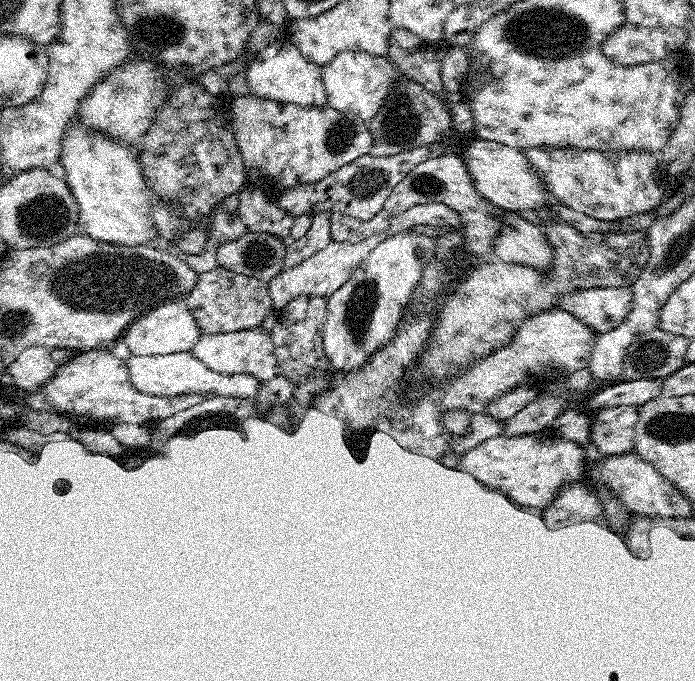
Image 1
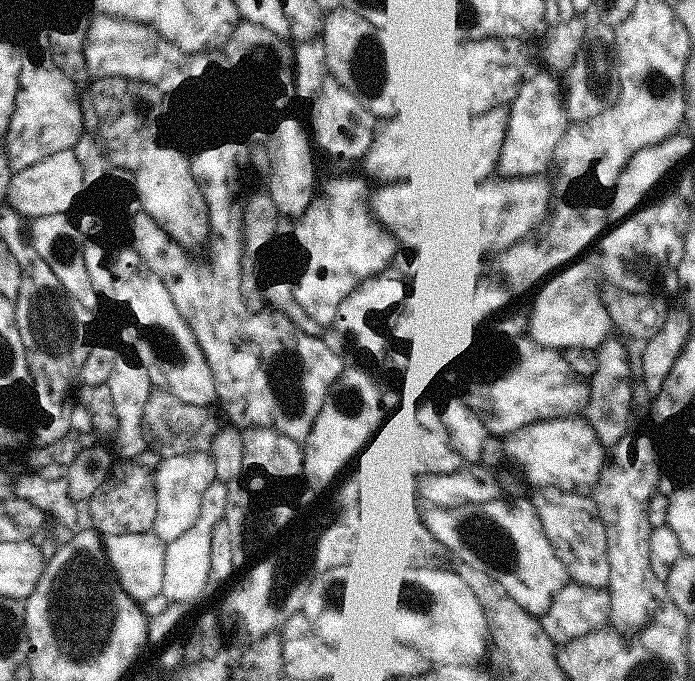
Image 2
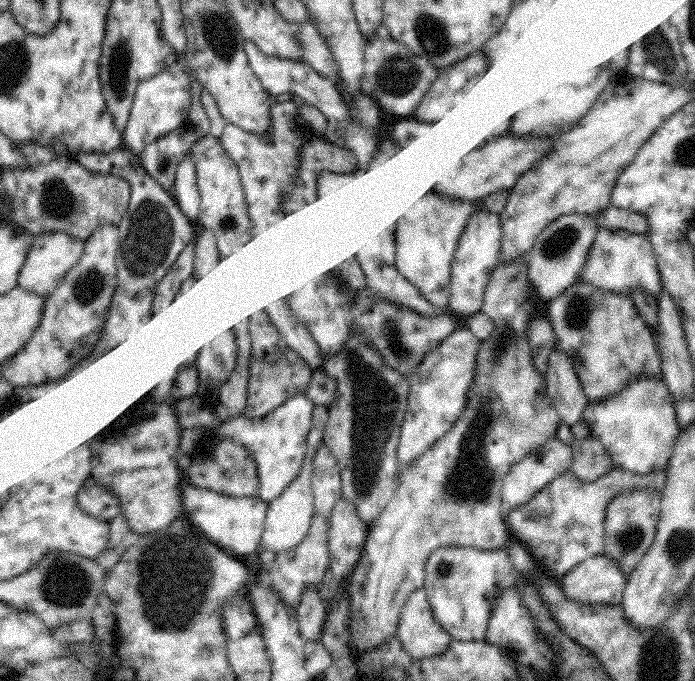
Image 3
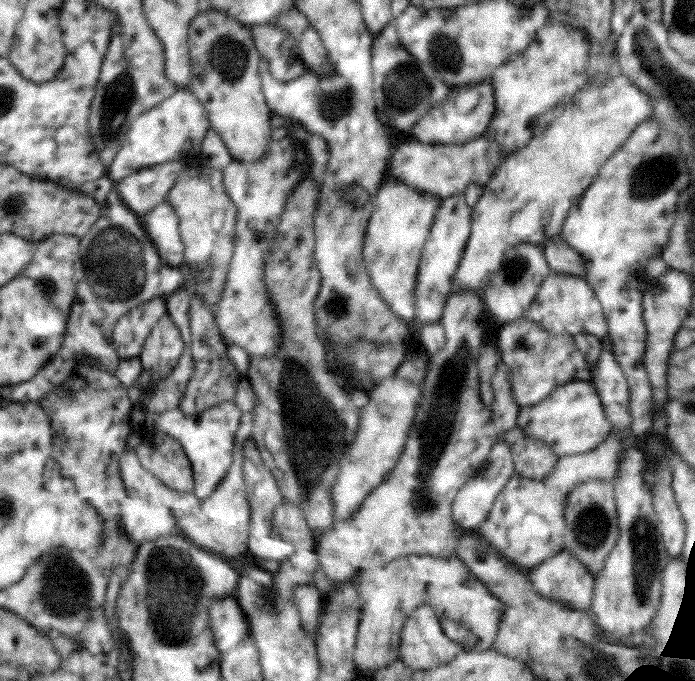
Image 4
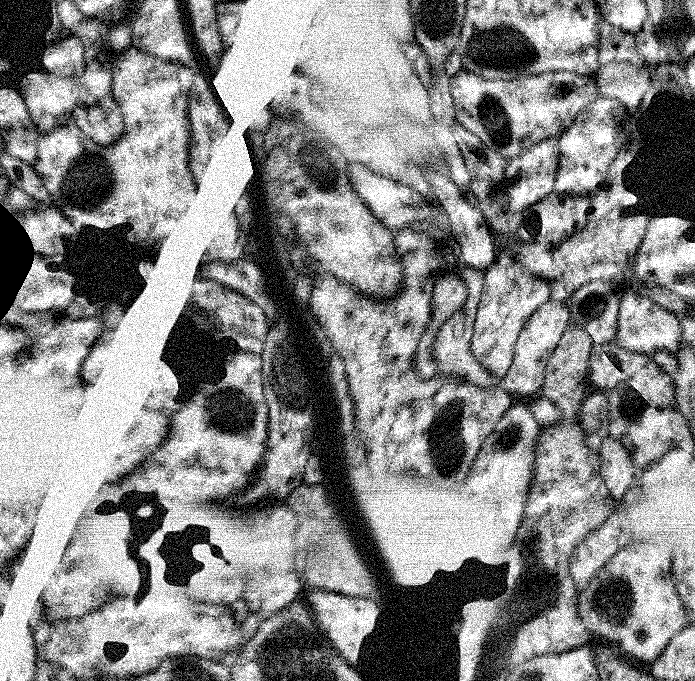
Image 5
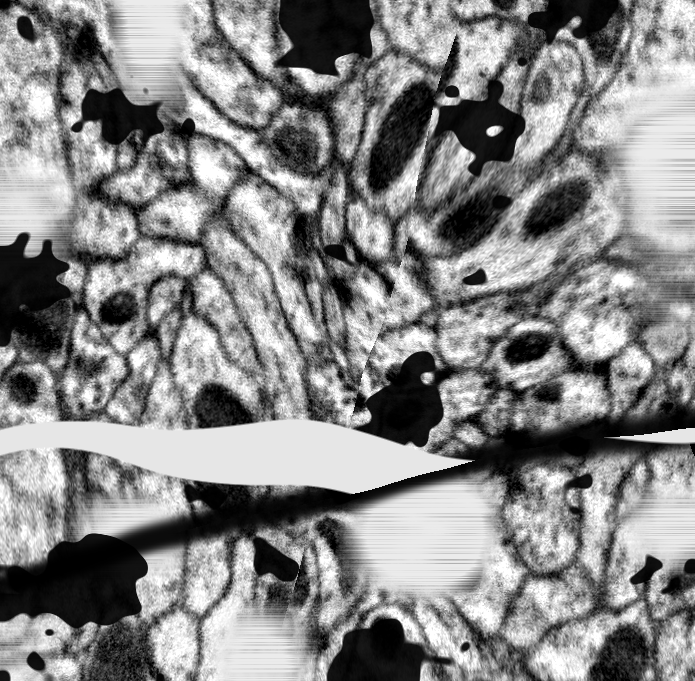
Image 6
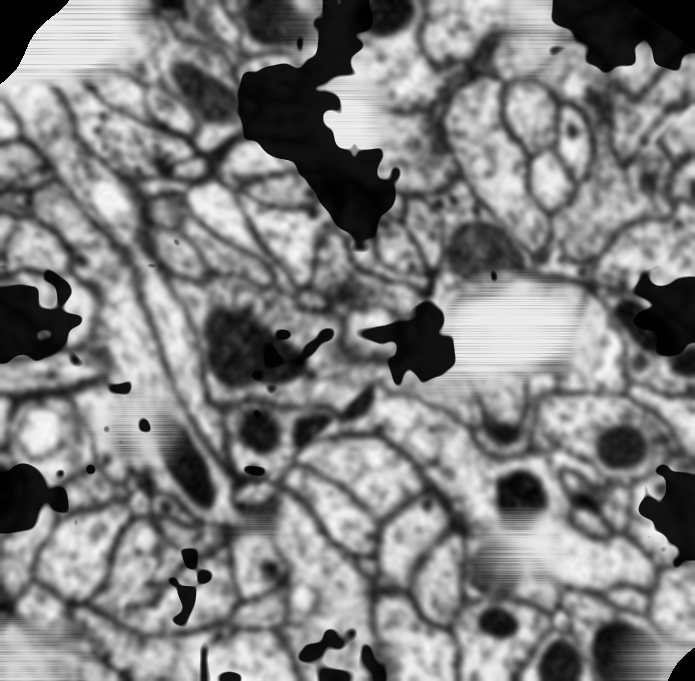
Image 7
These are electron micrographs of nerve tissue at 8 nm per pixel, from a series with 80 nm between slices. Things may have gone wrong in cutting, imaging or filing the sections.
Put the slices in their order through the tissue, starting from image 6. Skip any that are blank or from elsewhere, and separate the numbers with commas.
6, 1, 2, 5, 3, 4, 7

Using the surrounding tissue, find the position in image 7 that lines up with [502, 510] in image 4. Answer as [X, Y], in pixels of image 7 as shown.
[80, 425]

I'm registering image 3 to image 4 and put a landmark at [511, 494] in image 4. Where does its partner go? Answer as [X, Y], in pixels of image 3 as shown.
[562, 492]

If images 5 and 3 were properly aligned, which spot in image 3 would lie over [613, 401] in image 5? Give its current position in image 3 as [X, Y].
[560, 313]

